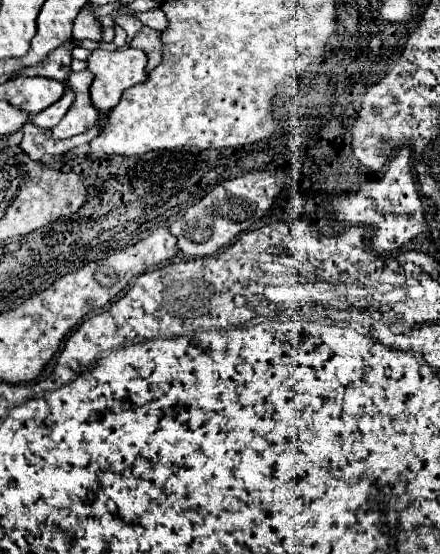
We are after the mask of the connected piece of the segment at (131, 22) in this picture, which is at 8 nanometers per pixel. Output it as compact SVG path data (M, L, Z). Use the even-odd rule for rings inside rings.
M121 16L121 18L117 18L115 22L117 22L125 32L127 32L127 42L125 42L125 48L127 48L129 42L133 40L133 36L141 30L143 24L141 24L137 18L129 18L129 16Z

